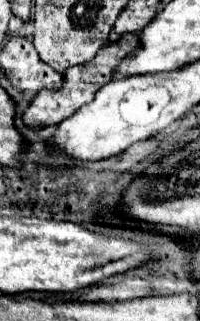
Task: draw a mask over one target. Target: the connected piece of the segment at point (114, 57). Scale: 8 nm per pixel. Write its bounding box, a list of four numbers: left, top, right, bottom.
[23,35,139,127]

